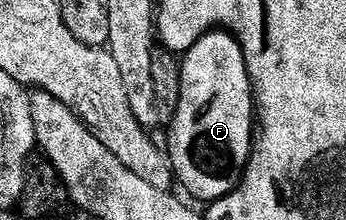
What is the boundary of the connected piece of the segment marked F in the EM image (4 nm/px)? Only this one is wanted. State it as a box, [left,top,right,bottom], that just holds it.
[169,28,257,200]

